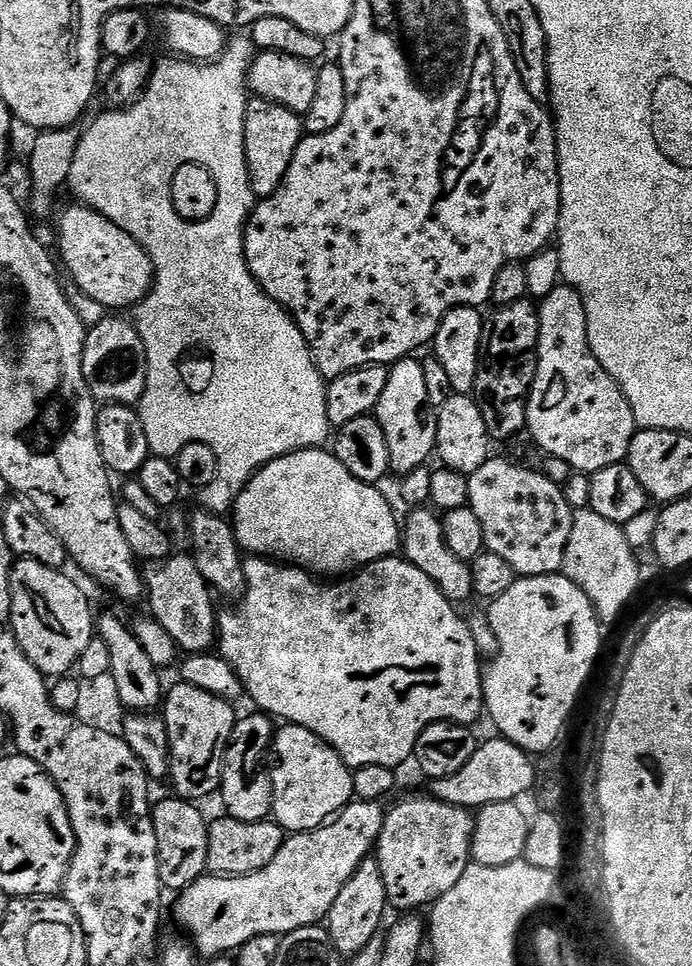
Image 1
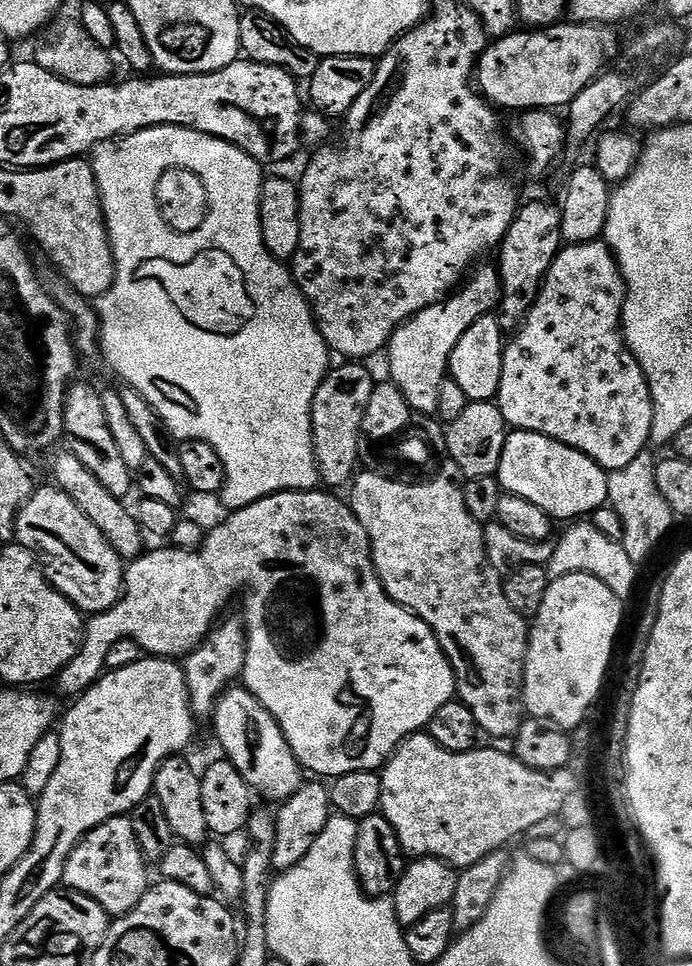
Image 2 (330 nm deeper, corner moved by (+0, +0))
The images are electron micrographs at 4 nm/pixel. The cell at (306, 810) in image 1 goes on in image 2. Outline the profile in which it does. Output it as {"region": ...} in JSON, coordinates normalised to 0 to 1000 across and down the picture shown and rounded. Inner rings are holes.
{"region":[[[337,710],[328,716],[322,716],[318,719],[318,726],[312,728],[312,736],[306,738],[303,749],[305,753],[312,753],[312,766],[318,769],[319,776],[324,777],[319,780],[347,798],[350,805],[366,821],[376,823],[377,820],[387,828],[409,830],[418,828],[434,817],[436,811],[434,790],[419,776],[399,744],[358,717],[357,712]]]}

